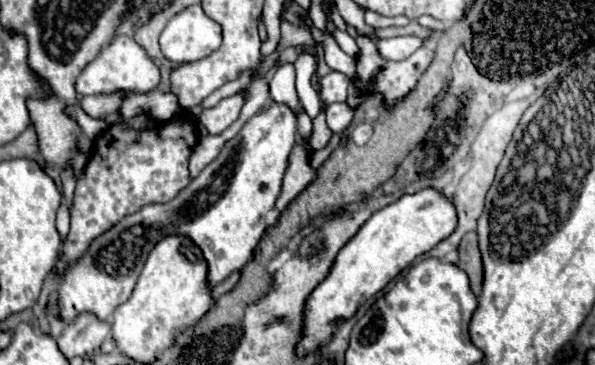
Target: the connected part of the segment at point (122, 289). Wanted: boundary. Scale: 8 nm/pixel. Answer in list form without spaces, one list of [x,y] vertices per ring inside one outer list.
[[[272,103],[270,107],[262,109],[254,117],[246,121],[246,125],[240,129],[240,133],[224,145],[220,155],[196,177],[190,181],[186,189],[182,189],[172,201],[158,203],[158,205],[146,205],[140,211],[124,217],[120,223],[116,223],[112,229],[96,237],[88,251],[72,261],[68,269],[64,271],[64,277],[60,281],[60,287],[56,291],[56,305],[58,305],[58,319],[62,323],[74,321],[80,313],[96,313],[100,321],[110,321],[112,313],[118,305],[128,301],[128,297],[134,291],[136,279],[144,267],[144,261],[152,247],[170,233],[180,233],[190,237],[204,253],[204,259],[208,266],[207,280],[212,287],[228,279],[234,271],[242,269],[248,259],[254,253],[254,247],[258,245],[260,237],[266,231],[266,215],[274,207],[274,201],[280,193],[282,175],[288,163],[288,153],[292,151],[292,145],[296,141],[296,117],[286,105]]]

